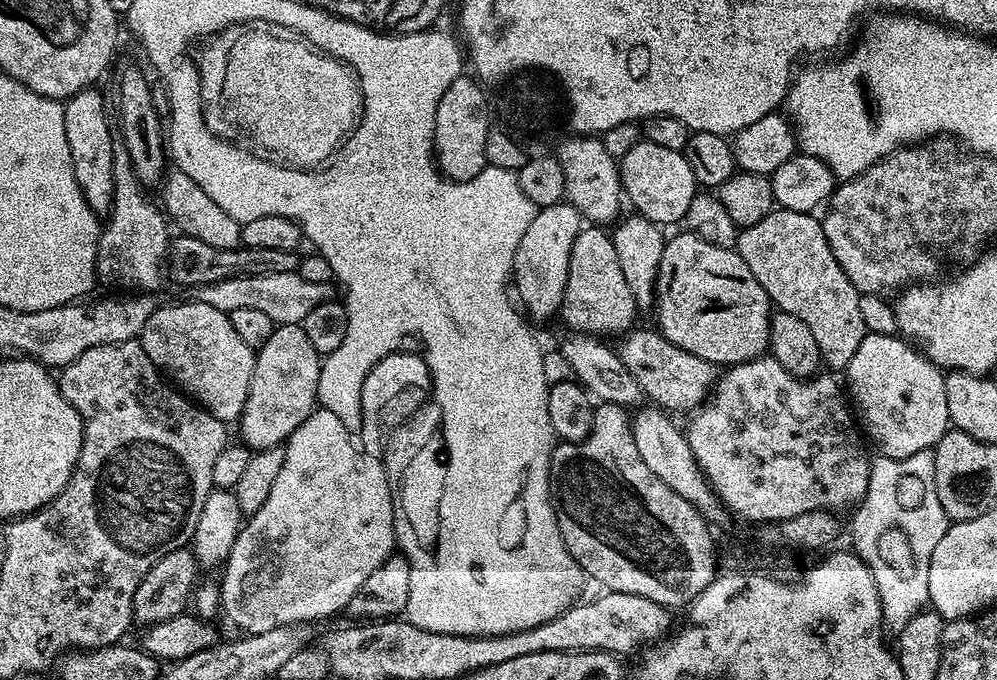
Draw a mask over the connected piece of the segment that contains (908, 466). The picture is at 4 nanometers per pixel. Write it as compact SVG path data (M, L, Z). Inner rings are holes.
M934 451L910 454L910 458L877 455L870 466L866 494L852 514L851 547L866 562L878 586L883 627L898 634L928 604L930 558L950 523L934 490Z

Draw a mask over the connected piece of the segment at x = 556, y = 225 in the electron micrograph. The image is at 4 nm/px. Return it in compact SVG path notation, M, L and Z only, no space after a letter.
M567 202L537 210L530 226L526 226L526 234L522 234L522 242L518 242L518 250L514 254L512 271L515 295L518 300L520 295L519 303L522 308L524 303L523 311L529 317L548 320L559 313L570 270L570 246L574 246L574 238L578 238L581 227L580 211Z

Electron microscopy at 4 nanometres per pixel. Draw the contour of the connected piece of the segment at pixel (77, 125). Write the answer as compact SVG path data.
M95 87L84 88L68 97L64 104L66 142L72 155L72 169L78 186L84 191L90 210L107 214L114 198L114 158L112 157L113 125L108 125L108 112L104 109L104 96Z

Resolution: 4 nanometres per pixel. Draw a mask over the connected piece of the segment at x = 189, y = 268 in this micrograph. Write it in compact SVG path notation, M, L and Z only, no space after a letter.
M177 235L168 246L167 275L176 284L189 289L198 289L207 284L222 282L222 278L238 278L248 274L286 274L295 272L302 259L299 251L262 250L261 248L231 248L218 250L218 246L209 246L193 236Z

